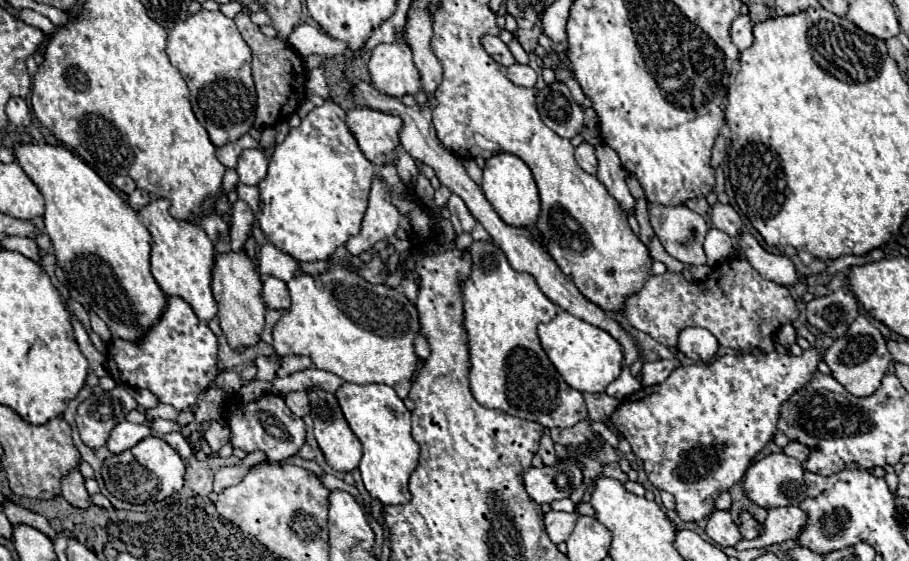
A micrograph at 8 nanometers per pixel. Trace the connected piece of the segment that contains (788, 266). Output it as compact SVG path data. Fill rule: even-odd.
M742 232L742 236L738 238L738 250L744 254L744 258L760 272L762 278L766 280L772 280L780 286L794 286L796 282L802 282L806 280L804 276L800 276L796 272L796 266L794 262L788 258L788 256L782 256L782 254L772 254L772 252L766 252L758 240L748 234L748 232Z

